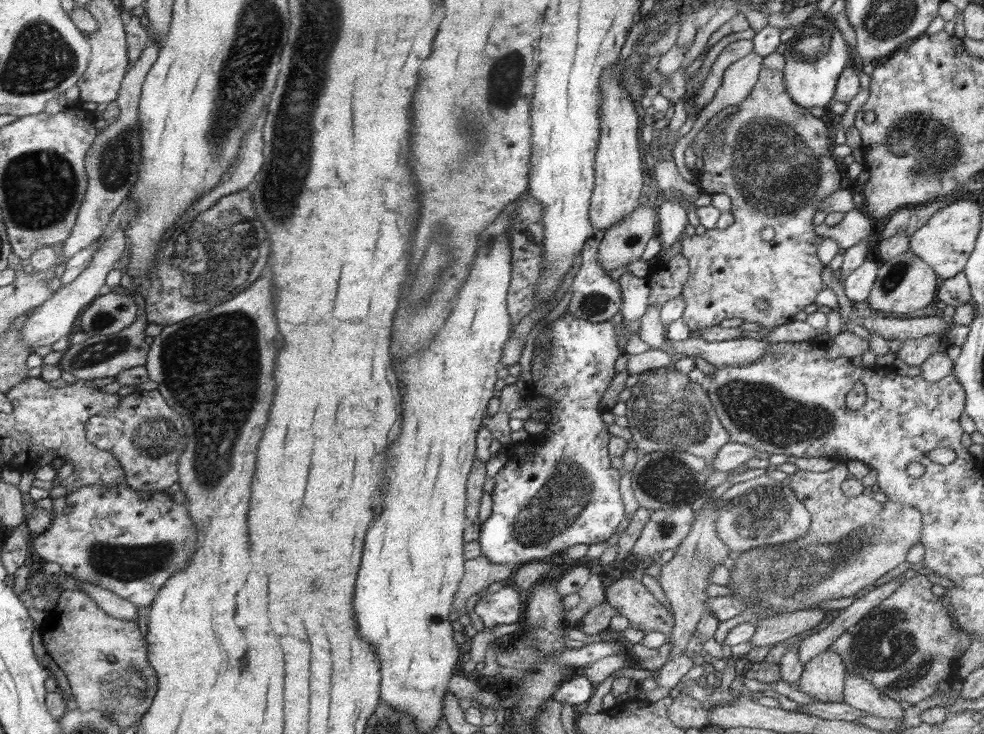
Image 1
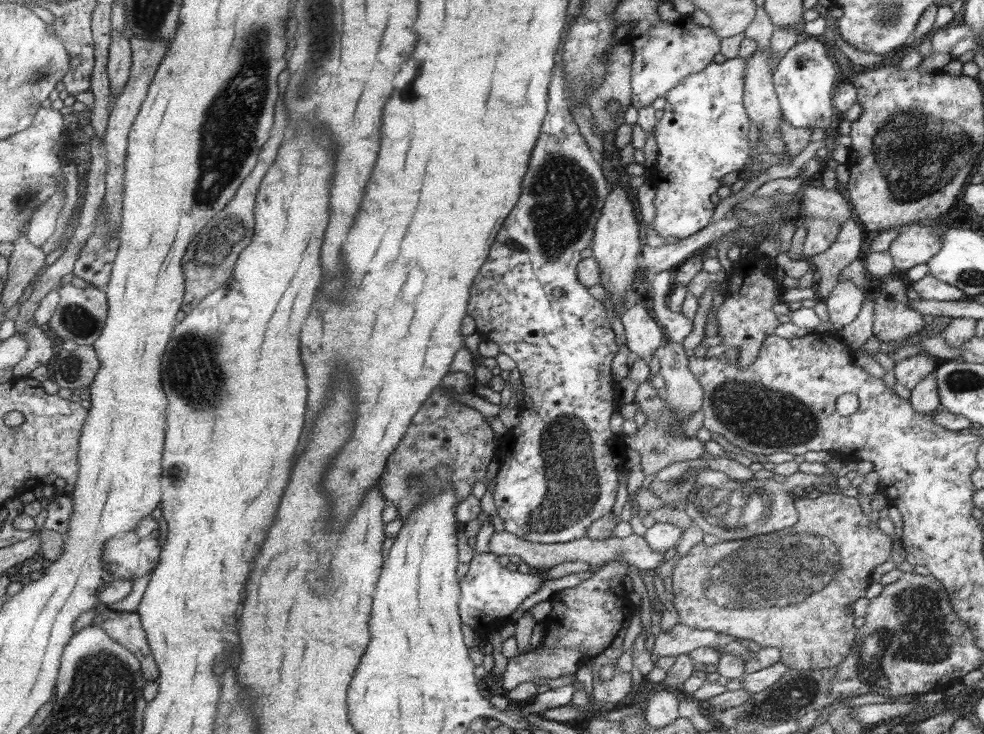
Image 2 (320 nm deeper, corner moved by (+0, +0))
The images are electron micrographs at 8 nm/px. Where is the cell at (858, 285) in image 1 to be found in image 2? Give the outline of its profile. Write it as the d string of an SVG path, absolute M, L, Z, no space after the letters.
M848 281L838 282L824 302L828 306L829 322L837 330L848 326L858 316L868 293L868 290L860 289Z

